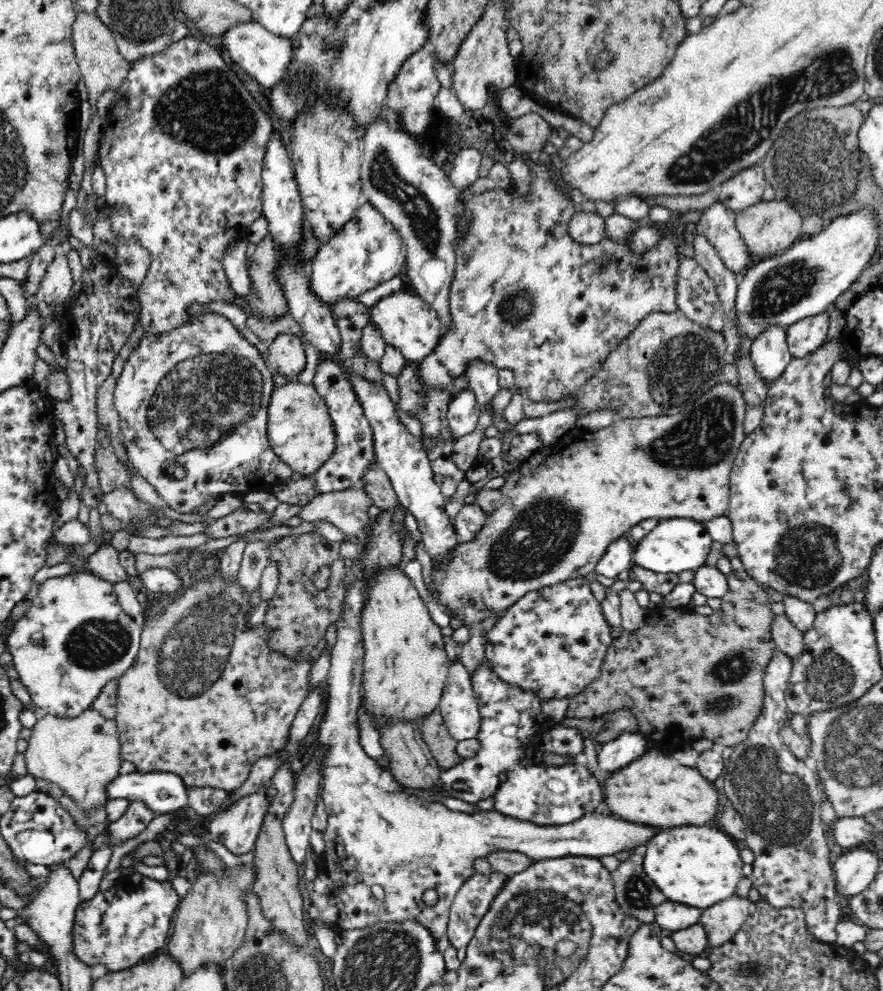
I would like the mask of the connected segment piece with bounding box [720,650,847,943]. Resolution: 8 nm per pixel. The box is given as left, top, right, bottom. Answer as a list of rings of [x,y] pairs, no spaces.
[[[775,650],[773,653],[773,658],[771,662],[764,668],[764,677],[762,678],[762,685],[764,685],[764,698],[762,698],[762,710],[760,716],[753,725],[753,728],[748,733],[746,740],[737,744],[733,747],[733,753],[731,754],[729,760],[725,763],[726,774],[724,774],[724,781],[721,786],[723,794],[726,794],[729,804],[731,804],[743,818],[745,824],[745,840],[743,844],[746,844],[750,850],[754,853],[753,862],[753,873],[750,875],[753,888],[758,891],[759,896],[762,900],[766,901],[768,904],[772,905],[774,908],[787,909],[787,908],[799,908],[804,911],[805,919],[807,920],[807,925],[809,926],[809,931],[820,941],[824,943],[835,943],[837,936],[836,927],[840,920],[847,914],[846,904],[844,904],[840,894],[837,891],[837,885],[834,881],[835,872],[832,871],[832,866],[830,865],[830,849],[828,849],[828,840],[826,840],[826,835],[824,835],[824,828],[822,828],[822,818],[820,817],[820,782],[819,774],[815,770],[815,765],[811,759],[802,759],[794,756],[794,753],[782,742],[779,732],[785,727],[789,726],[787,723],[786,715],[786,701],[784,698],[784,690],[788,686],[788,680],[790,680],[790,670],[792,668],[792,660],[786,653],[782,651]]]

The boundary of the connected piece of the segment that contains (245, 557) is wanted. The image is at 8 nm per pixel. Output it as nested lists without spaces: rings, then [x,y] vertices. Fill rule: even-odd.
[[[250,541],[243,549],[242,562],[238,570],[238,583],[244,584],[244,591],[251,595],[261,583],[263,570],[270,562],[269,546],[272,541]]]

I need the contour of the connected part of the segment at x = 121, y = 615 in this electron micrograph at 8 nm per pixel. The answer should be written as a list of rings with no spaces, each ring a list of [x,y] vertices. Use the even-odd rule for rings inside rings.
[[[72,572],[48,578],[38,586],[30,609],[18,621],[8,636],[6,651],[12,655],[12,666],[37,708],[55,718],[78,718],[90,710],[102,688],[112,679],[122,676],[138,657],[141,628],[128,616],[115,594],[114,584],[90,572]]]

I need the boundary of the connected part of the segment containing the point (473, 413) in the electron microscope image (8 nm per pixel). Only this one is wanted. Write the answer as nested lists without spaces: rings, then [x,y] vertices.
[[[463,388],[451,394],[446,418],[449,429],[456,438],[463,434],[470,434],[478,426],[481,410],[481,404],[470,389]]]

